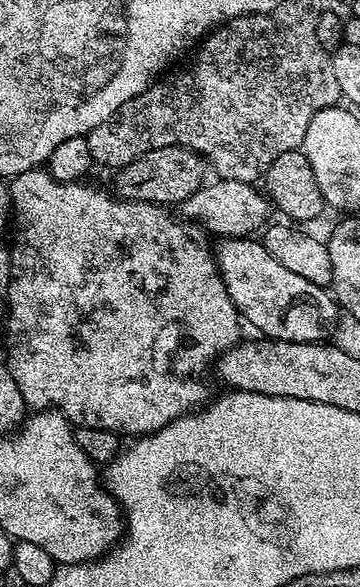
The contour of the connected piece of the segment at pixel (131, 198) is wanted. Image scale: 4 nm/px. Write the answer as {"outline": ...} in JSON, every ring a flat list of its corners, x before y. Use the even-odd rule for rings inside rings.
{"outline":[[185,146,154,148,138,156,138,160,130,160,130,164,115,171,114,194,117,198,125,198,127,202,149,202,168,208,189,198,194,192,198,192,200,186,205,185,204,169,206,170,204,159]]}

